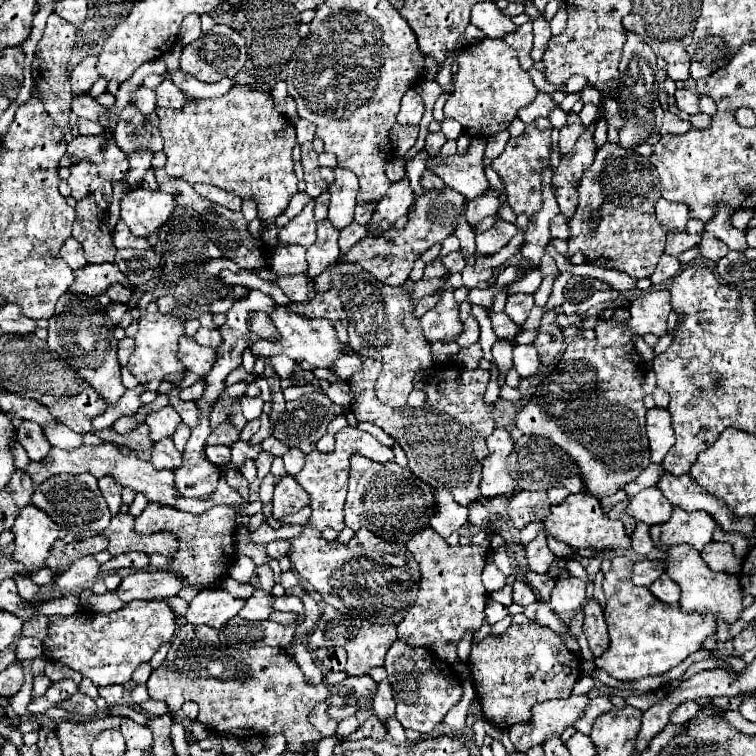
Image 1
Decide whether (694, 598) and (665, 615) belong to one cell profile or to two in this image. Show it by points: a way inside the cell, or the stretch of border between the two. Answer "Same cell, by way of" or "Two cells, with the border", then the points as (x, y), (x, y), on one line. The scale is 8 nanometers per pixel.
Two cells, with the border (678, 604), (681, 606), (681, 609), (683, 609), (683, 611), (699, 612), (700, 614), (714, 617), (715, 621), (719, 623)

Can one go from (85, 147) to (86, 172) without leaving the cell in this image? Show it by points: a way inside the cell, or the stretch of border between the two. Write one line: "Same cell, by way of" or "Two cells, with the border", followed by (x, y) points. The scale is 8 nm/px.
Two cells, with the border (72, 166), (82, 163), (83, 161), (91, 162), (92, 164), (95, 164), (98, 167), (99, 177)

